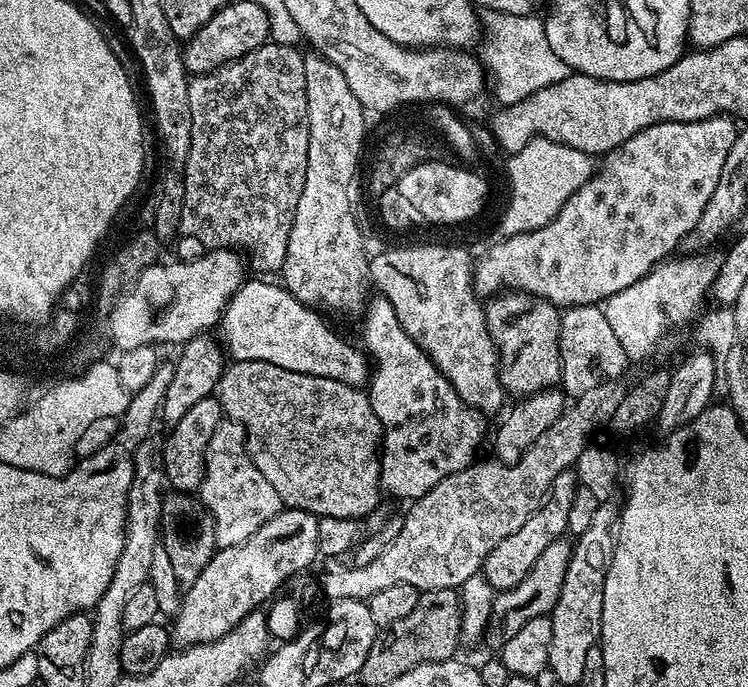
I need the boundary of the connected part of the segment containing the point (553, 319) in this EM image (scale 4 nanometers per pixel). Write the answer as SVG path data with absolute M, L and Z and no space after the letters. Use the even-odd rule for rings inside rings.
M508 290L487 301L484 309L484 317L488 323L490 338L494 342L496 353L500 356L500 381L502 382L505 393L507 393L509 397L523 398L525 396L533 396L535 392L544 392L548 388L554 388L560 384L560 371L562 370L562 362L560 361L560 313L561 309L557 307L557 305L551 304L546 298L538 298L529 292Z

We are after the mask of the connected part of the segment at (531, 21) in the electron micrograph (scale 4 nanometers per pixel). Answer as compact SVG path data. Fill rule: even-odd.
M485 11L482 16L482 44L483 40L483 59L488 63L491 77L493 74L496 78L496 96L501 105L522 102L530 98L530 94L546 86L554 86L554 82L562 82L562 78L570 75L566 62L554 54L550 41L546 39L544 22L539 15Z

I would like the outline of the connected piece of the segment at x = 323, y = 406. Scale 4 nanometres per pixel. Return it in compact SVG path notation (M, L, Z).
M237 360L220 375L218 399L223 415L236 420L248 433L248 454L254 466L262 470L266 482L278 490L281 505L306 510L330 518L367 518L382 497L378 449L382 429L378 414L370 406L367 395L330 378L314 378L294 370L282 370L270 362Z

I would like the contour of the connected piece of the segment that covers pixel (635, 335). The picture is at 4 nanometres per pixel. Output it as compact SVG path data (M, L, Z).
M684 254L681 260L668 258L645 274L634 286L618 290L618 294L603 301L606 322L614 329L614 335L629 361L644 360L665 339L675 324L684 324L700 308L704 296L709 295L712 283L720 269L721 257L708 254Z

